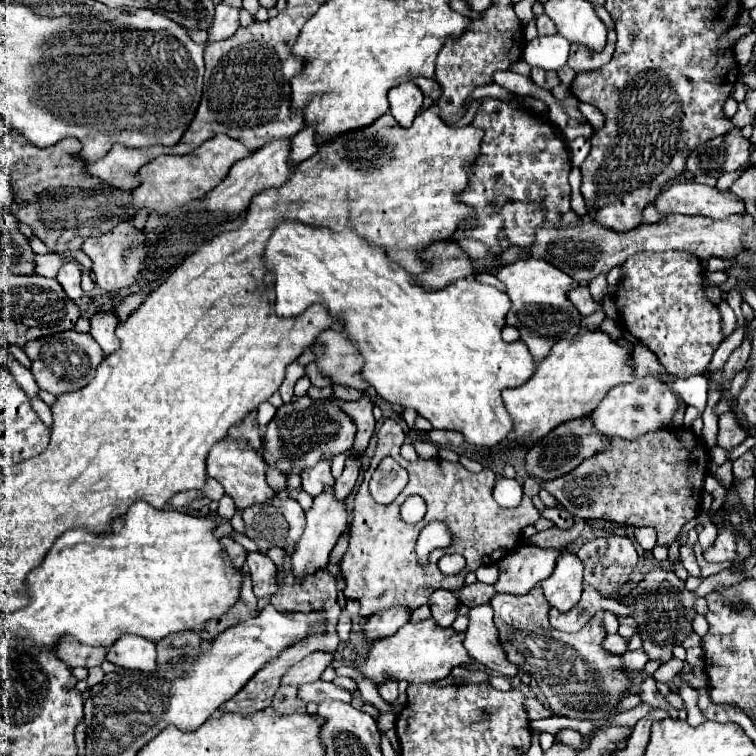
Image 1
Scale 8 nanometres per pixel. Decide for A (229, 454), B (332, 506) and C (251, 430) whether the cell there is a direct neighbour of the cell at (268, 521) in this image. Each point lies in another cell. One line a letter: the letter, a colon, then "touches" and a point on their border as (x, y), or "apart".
A: touches (257, 502)
B: touches (304, 527)
C: apart

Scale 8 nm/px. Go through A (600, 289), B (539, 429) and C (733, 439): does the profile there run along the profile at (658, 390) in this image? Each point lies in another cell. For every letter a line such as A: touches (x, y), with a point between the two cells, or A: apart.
A: apart
B: touches (608, 393)
C: apart

